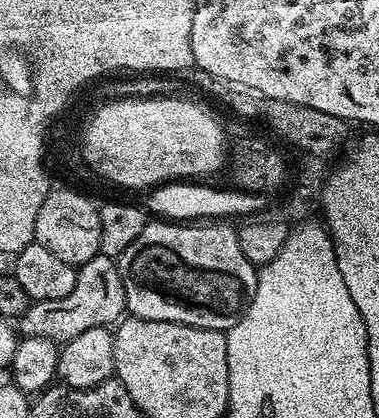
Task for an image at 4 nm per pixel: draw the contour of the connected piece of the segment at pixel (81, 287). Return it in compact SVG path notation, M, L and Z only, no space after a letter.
M98 253L77 267L75 289L71 289L67 297L30 302L27 313L23 313L19 320L19 331L24 337L44 337L52 343L64 345L87 329L116 324L126 311L125 286L116 262L110 256Z

